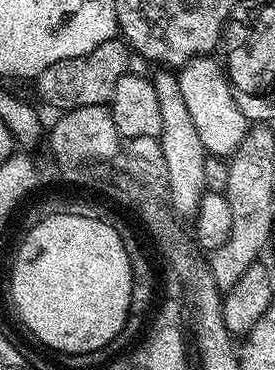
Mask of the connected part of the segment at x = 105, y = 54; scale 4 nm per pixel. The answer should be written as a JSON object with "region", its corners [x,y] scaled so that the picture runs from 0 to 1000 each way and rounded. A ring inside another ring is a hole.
{"region":[[[407,105],[367,116],[324,149],[280,149],[280,159],[222,159],[222,170],[193,170],[193,181],[164,181],[138,208],[124,211],[120,230],[142,238],[142,251],[185,284],[204,284],[204,297],[240,300],[280,289],[324,289],[327,284],[400,286],[411,268],[411,246],[425,238],[425,214],[440,214],[465,197],[462,159],[469,124],[444,105]]]}

